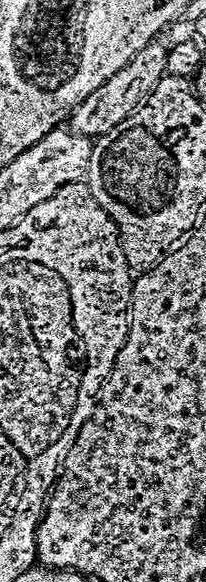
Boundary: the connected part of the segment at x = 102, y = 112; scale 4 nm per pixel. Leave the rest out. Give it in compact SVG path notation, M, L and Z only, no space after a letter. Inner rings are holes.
M157 40L147 43L128 64L119 68L119 72L103 80L103 84L99 84L99 88L95 88L89 96L83 96L83 100L67 115L68 129L79 136L96 140L100 134L115 128L115 124L123 124L123 120L131 116L131 112L144 102L145 97L155 88L155 84L159 84L159 80L166 75L166 47L160 46L159 43Z

